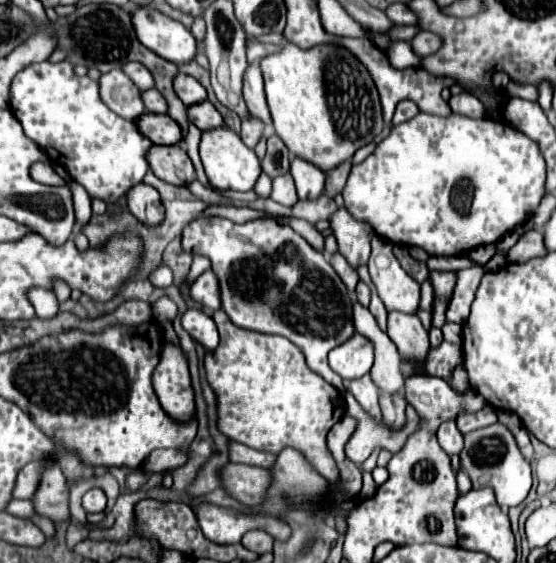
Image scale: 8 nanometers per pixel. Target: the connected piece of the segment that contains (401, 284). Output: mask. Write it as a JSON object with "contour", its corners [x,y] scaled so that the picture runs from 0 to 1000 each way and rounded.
{"contour":[[[671,421],[664,460],[667,496],[696,552],[714,549],[725,556],[746,556],[754,542],[754,503],[732,488],[703,442],[707,432],[689,421]]]}

